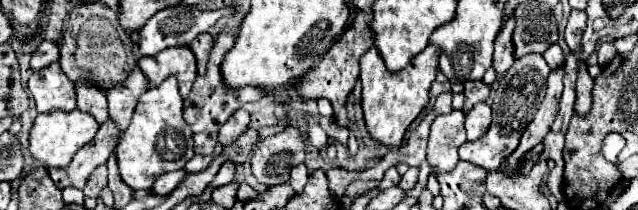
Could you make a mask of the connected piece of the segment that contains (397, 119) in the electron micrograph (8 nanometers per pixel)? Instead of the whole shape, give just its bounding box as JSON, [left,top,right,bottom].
[359,45,439,149]

